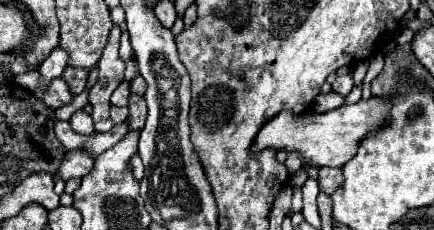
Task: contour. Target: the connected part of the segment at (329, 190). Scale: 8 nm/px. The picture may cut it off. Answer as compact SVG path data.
M319 168L317 182L319 182L321 192L325 192L325 194L331 196L341 186L343 172L341 172L341 168Z

